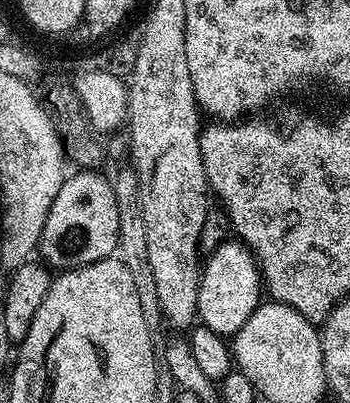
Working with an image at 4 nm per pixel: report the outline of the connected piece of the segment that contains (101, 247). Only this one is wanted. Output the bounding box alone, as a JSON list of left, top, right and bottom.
[37,170,119,270]

